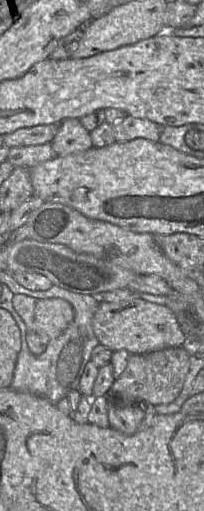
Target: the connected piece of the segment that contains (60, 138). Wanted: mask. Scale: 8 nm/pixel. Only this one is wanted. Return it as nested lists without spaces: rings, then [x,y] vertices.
[[[78,118],[63,120],[59,124],[51,145],[57,156],[75,154],[93,147],[90,132]]]

